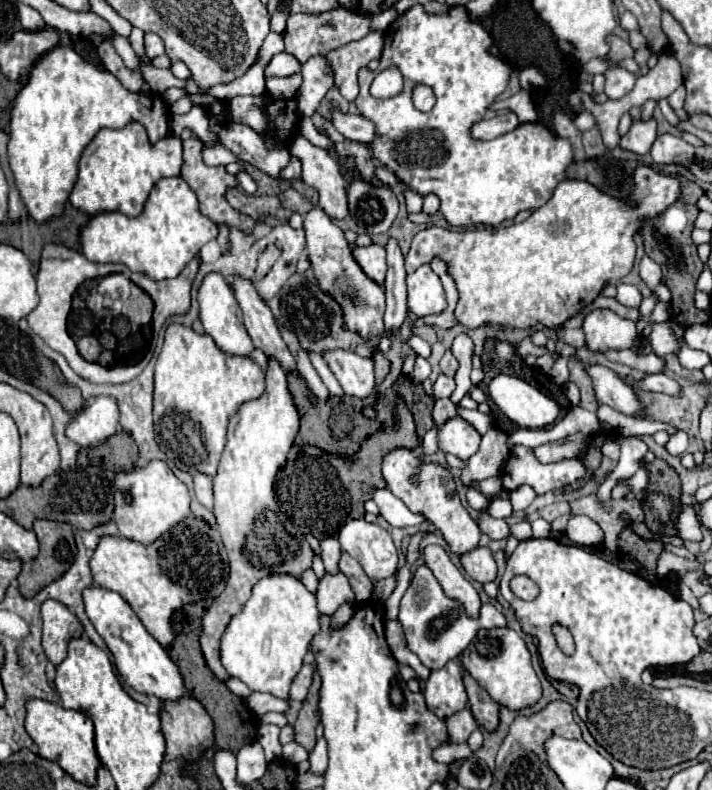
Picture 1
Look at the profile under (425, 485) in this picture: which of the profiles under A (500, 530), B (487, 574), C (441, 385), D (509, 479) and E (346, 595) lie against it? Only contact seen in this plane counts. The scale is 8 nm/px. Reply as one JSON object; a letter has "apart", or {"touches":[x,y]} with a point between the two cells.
{"A":{"touches":[479,527]},"B":{"touches":[470,551]},"C":"apart","D":"apart","E":"apart"}

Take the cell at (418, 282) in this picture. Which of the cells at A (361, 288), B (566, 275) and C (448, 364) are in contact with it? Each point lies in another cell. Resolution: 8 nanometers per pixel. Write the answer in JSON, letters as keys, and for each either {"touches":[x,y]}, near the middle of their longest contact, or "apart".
{"A":"apart","B":{"touches":[418,267]},"C":"apart"}

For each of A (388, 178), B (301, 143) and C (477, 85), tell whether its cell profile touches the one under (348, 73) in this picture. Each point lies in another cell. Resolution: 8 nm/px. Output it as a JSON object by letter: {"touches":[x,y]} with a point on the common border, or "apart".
{"A":"apart","B":"apart","C":{"touches":[357,82]}}

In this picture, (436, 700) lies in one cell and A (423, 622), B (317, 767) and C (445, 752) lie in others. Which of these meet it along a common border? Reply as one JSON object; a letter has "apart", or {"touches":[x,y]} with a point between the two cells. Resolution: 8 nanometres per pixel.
{"A":{"touches":[445,664]},"B":"apart","C":"apart"}

